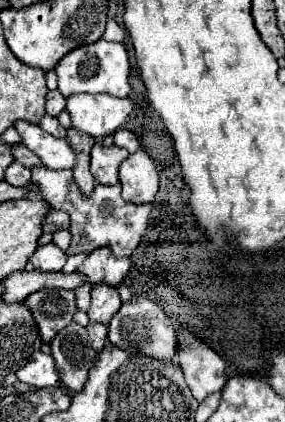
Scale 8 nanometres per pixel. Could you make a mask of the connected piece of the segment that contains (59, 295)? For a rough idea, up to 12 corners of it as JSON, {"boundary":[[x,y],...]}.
{"boundary":[[37,291],[23,303],[43,343],[71,323],[75,293]]}

